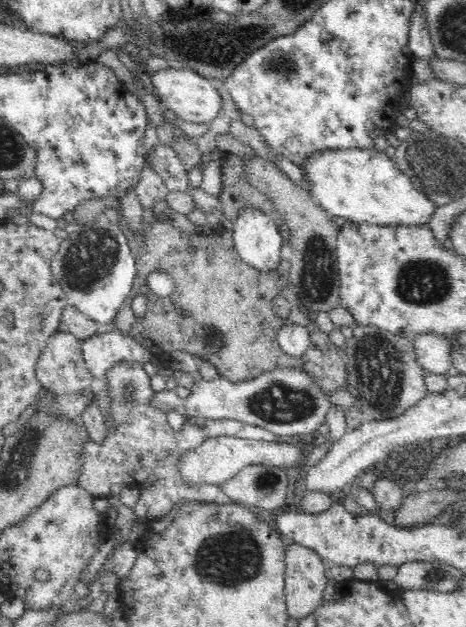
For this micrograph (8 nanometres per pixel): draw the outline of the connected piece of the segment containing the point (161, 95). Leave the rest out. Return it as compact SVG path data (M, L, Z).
M168 66L158 72L147 73L146 78L148 87L157 95L162 106L174 112L179 119L210 124L222 110L222 97L212 85L212 80L200 76L192 69Z

